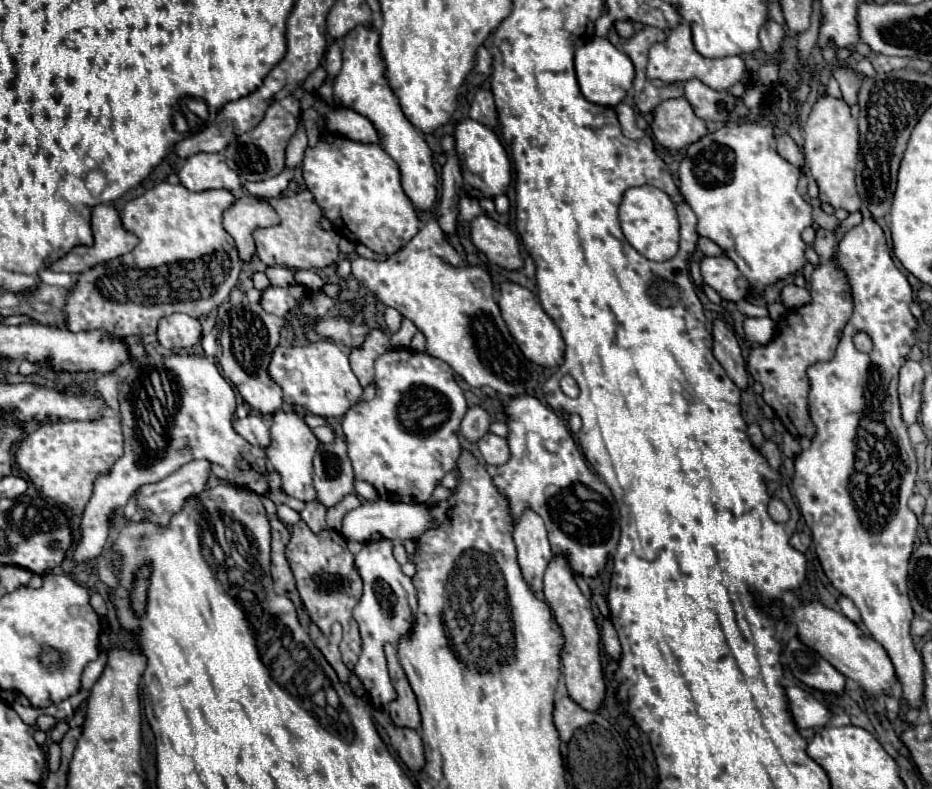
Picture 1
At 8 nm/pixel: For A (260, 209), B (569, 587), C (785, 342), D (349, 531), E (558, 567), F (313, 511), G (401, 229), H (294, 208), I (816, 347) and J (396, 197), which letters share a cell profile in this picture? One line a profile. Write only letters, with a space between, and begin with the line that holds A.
A
B E
C I
D
F
G J
H

